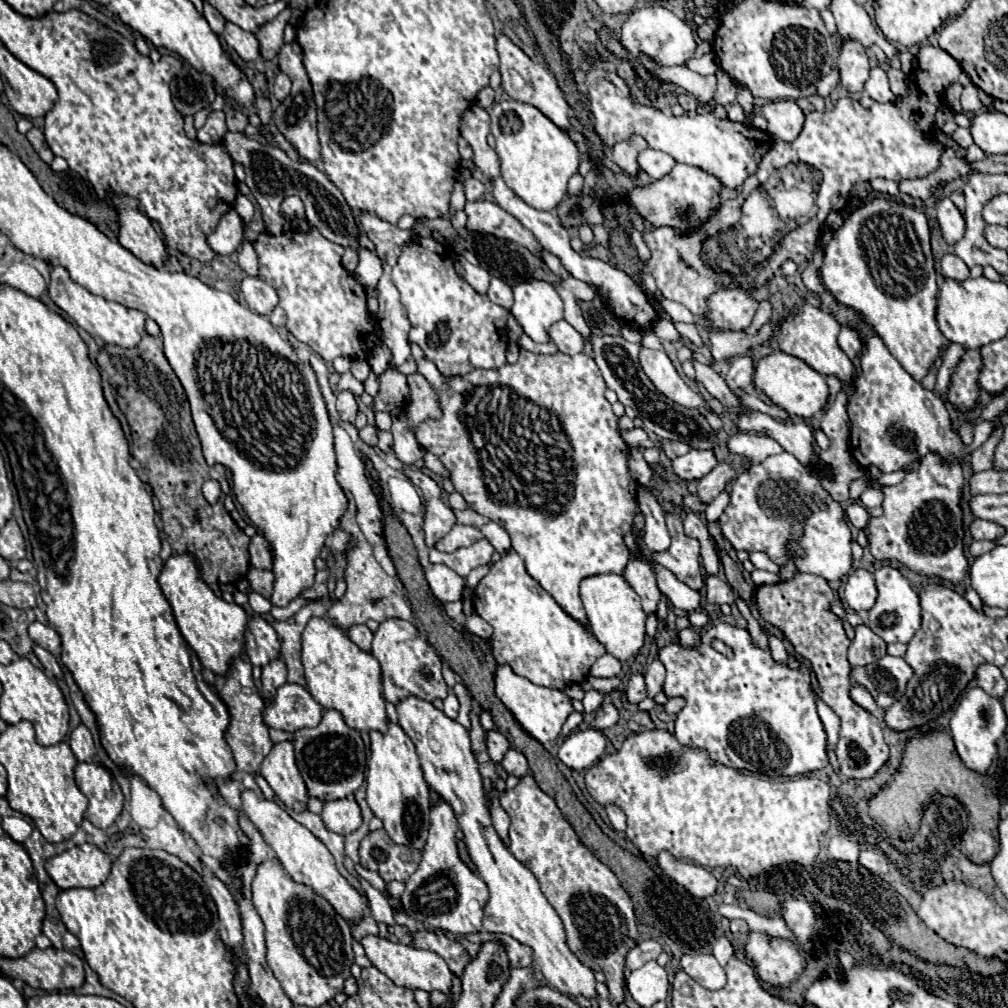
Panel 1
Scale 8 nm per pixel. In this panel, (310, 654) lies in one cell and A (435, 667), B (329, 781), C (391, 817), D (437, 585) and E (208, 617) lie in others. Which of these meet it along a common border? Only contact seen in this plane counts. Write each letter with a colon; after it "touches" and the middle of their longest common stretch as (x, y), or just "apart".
A: touches (380, 675)
B: touches (343, 719)
C: touches (380, 731)
D: apart
E: apart

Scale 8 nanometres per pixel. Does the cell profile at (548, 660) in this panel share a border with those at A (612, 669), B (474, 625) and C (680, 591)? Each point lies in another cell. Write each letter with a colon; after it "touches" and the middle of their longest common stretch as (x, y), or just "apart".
A: touches (595, 661)
B: touches (486, 621)
C: apart

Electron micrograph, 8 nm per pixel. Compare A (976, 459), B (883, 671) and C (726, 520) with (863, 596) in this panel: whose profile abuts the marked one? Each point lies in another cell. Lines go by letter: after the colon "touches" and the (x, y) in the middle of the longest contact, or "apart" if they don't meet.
A: apart
B: apart
C: touches (848, 573)

